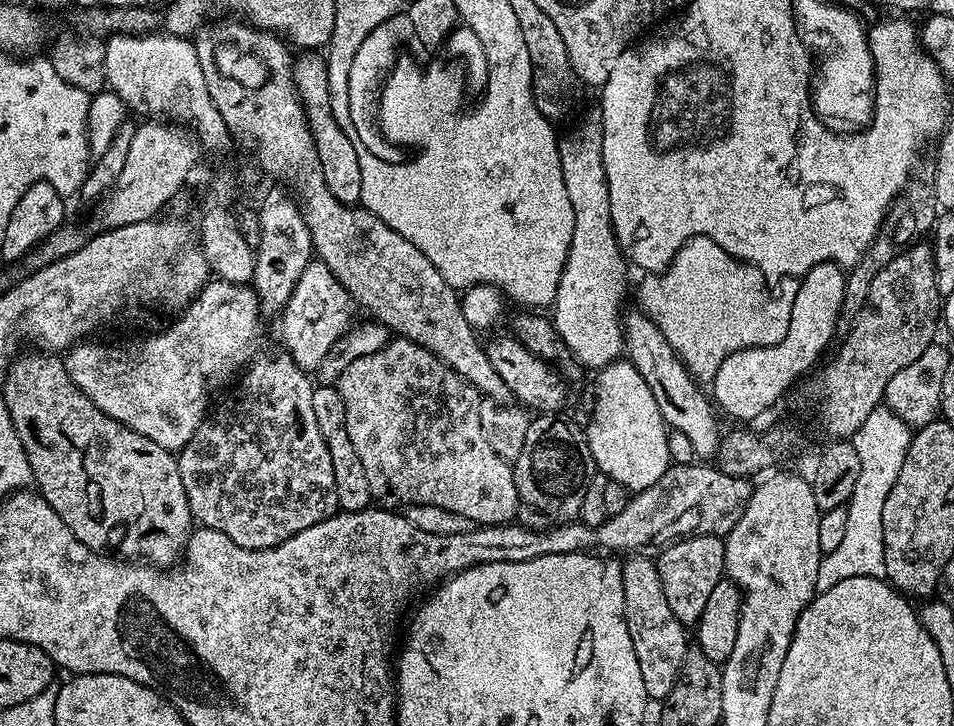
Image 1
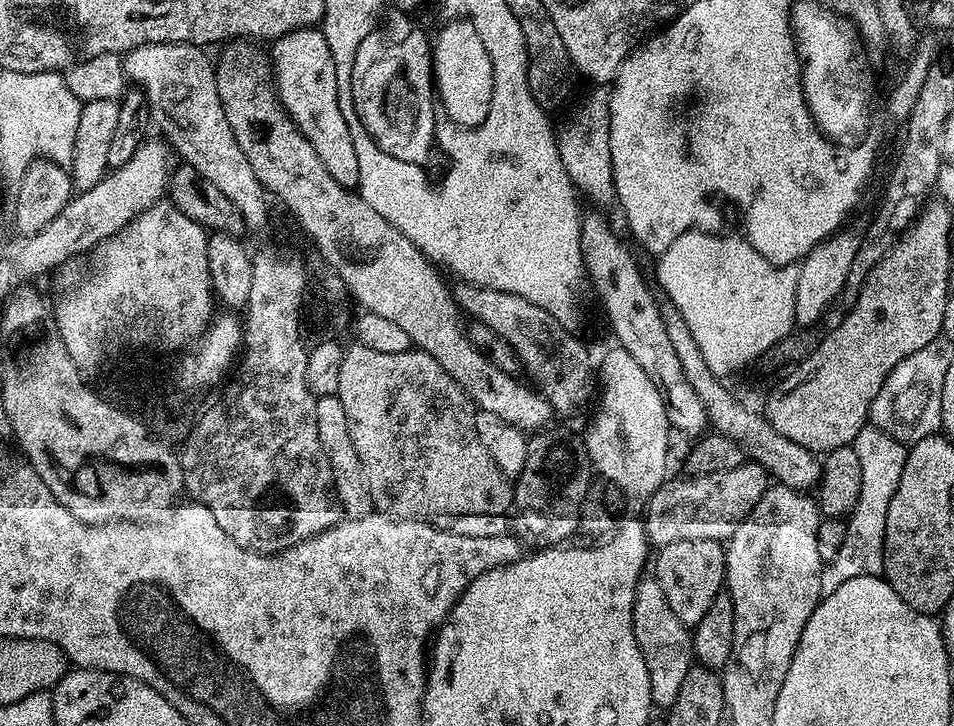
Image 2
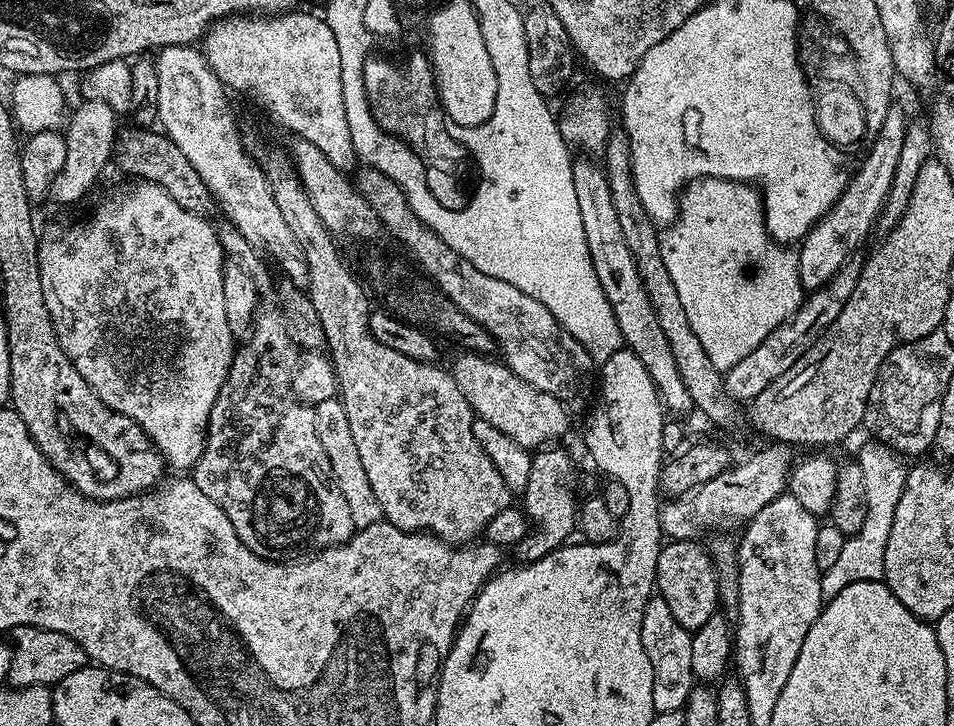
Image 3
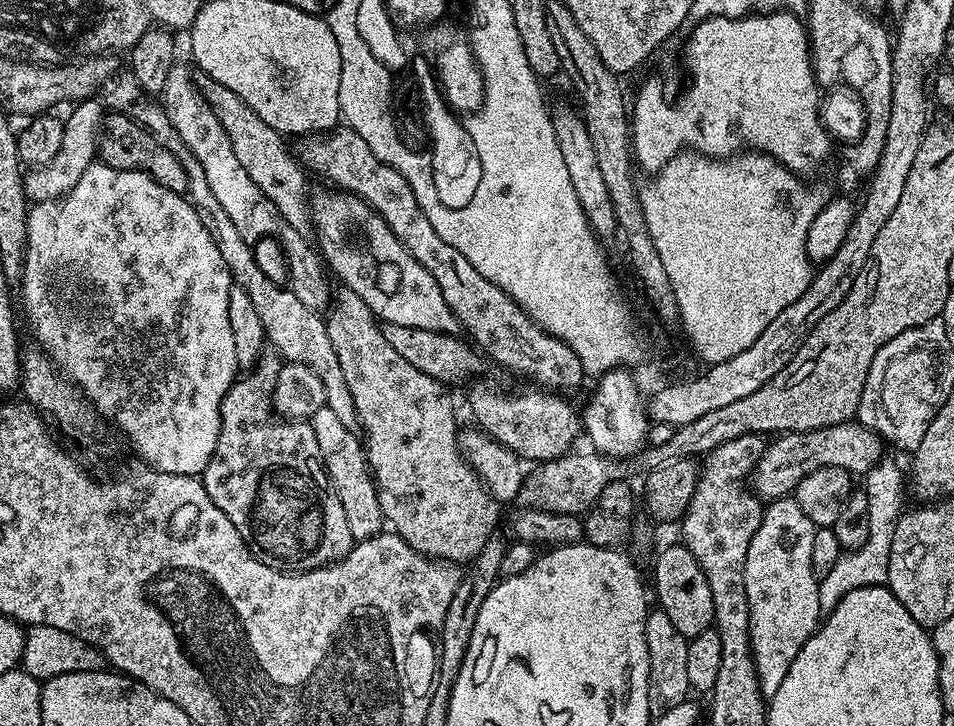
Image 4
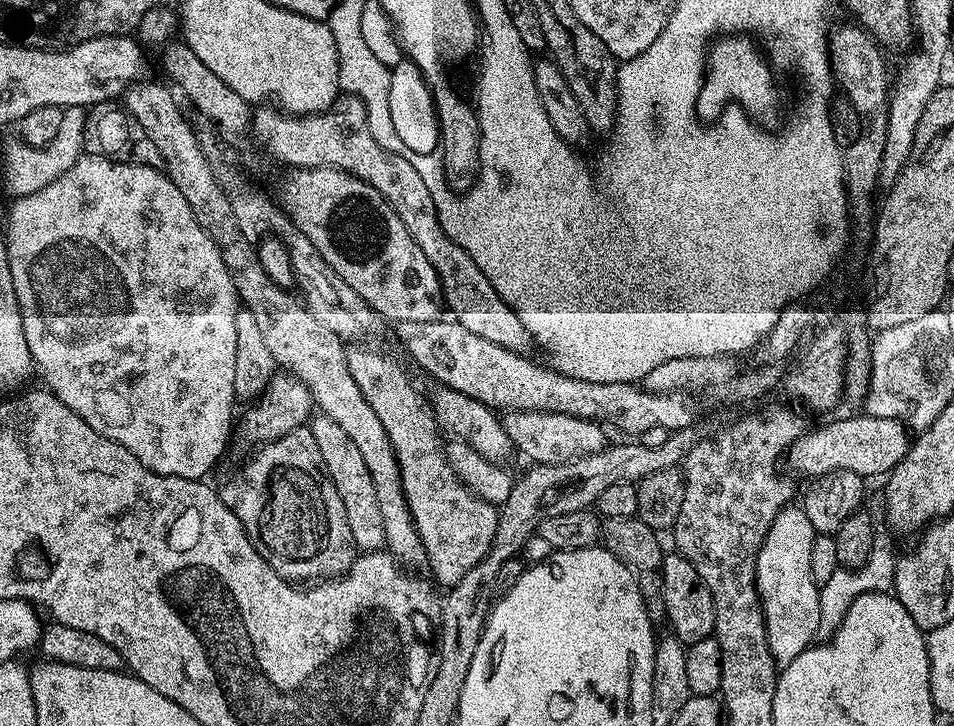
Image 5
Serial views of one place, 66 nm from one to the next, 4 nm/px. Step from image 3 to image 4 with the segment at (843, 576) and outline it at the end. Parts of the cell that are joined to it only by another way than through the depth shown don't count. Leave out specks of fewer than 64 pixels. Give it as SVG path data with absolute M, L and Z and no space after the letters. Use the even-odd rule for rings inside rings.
M881 459L866 475L864 491L869 503L870 529L866 542L859 548L843 551L837 561L837 565L829 574L822 576L819 581L819 608L821 613L827 614L836 608L838 602L850 592L850 590L864 588L866 585L882 586L887 583L889 574L890 549L894 540L894 532L900 521L900 514L904 510L902 505L902 488L906 482L902 480L902 472L895 462Z

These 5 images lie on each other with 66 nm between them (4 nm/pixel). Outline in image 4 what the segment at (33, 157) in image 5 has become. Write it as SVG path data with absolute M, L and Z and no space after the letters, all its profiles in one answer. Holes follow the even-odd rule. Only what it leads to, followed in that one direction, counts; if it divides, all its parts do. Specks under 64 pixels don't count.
M96 98L79 101L73 108L76 109L64 120L62 146L58 149L58 154L54 154L54 158L48 164L33 167L29 171L32 173L24 176L24 192L28 195L29 201L41 204L47 200L60 199L97 159L96 143L100 140L100 129L106 119L106 109Z

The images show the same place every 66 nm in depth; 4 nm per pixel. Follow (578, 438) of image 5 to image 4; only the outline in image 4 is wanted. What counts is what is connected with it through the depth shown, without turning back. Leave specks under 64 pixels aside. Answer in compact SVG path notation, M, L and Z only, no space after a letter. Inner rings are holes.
M473 383L468 392L468 408L477 425L500 444L505 444L521 461L554 461L573 451L576 435L581 435L582 420L565 397L548 390L499 392L488 384ZM564 399L564 400L563 400Z

